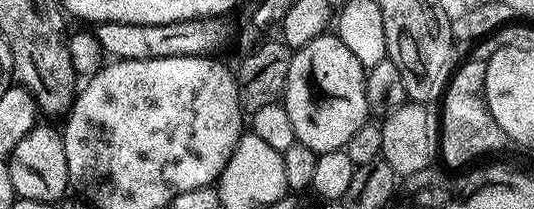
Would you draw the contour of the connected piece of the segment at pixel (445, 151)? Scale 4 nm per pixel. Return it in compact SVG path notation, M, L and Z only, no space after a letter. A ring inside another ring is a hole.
M466 60L460 66L452 71L439 102L439 158L449 166L465 166L484 154L497 154L511 146L507 132L495 124L495 116L485 103L485 63Z

